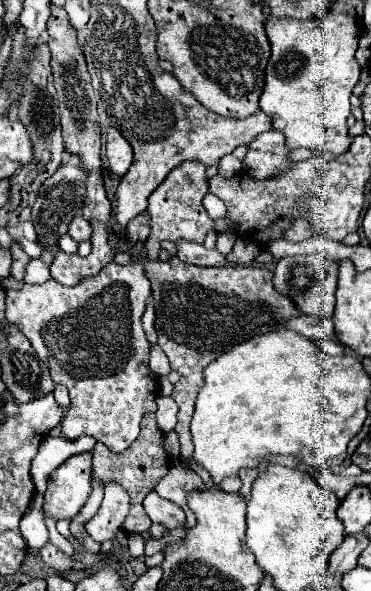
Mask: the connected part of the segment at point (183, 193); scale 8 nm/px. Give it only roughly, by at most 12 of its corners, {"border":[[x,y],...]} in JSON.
{"border":[[183,162],[149,196],[151,236],[203,244],[209,230],[235,232],[203,208],[205,164]]}

